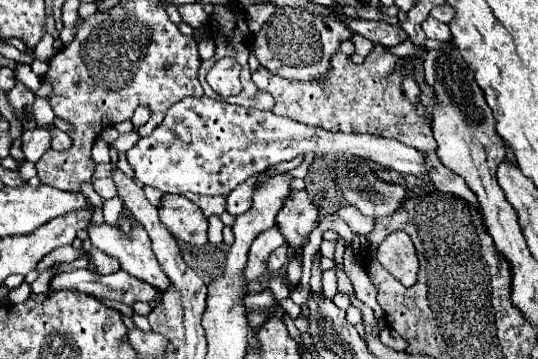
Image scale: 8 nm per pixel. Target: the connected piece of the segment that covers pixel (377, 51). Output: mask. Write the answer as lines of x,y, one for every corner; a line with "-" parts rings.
377,45
363,64
354,64
350,56
337,51
331,57
330,65
330,71
321,77
321,81
289,81
261,67
253,73
253,83
275,97
275,115
285,115
293,121
335,133
369,133
397,139
409,147
415,147
417,151
437,149
429,129
431,115
419,117
413,113
413,103
403,95
401,81
405,79
407,67
401,57
395,57

